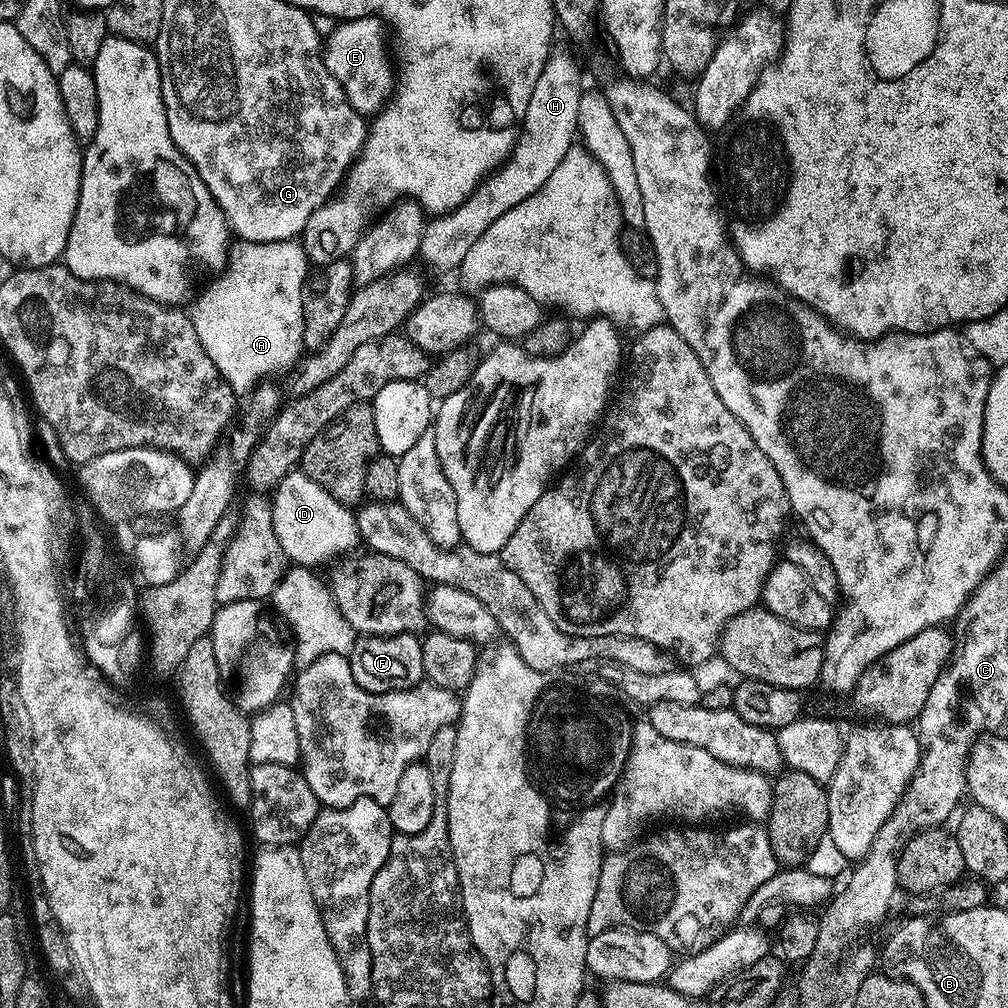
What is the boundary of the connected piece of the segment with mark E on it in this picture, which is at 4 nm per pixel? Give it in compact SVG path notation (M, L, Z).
M363 16L335 25L322 48L324 64L330 74L341 83L350 106L365 118L375 117L394 95L394 68L388 57L388 44L384 41L386 25L378 16Z

